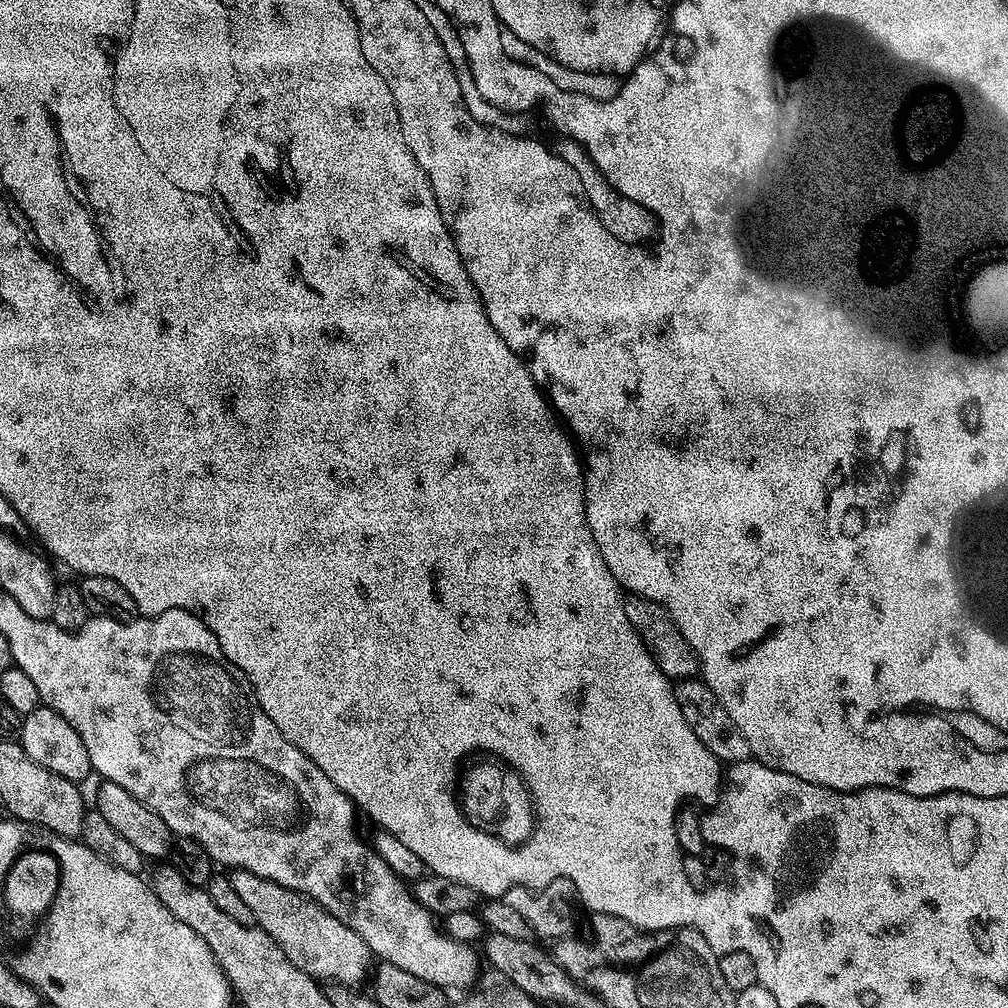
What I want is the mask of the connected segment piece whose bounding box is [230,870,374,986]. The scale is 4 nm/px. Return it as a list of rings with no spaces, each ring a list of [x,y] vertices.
[[[233,871],[230,875],[230,886],[240,895],[246,906],[256,919],[256,927],[260,928],[298,966],[317,982],[335,982],[349,986],[360,986],[364,975],[369,975],[370,965],[374,957],[371,950],[338,918],[334,918],[326,909],[320,907],[299,892],[291,892],[289,888],[278,886],[278,882],[270,882],[258,874]]]

